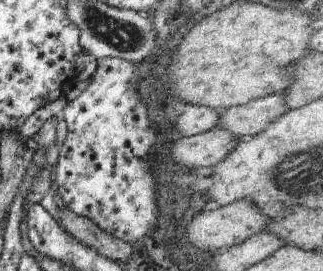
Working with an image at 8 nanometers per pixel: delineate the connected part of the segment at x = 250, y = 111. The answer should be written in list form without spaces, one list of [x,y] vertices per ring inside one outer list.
[[[283,92],[273,93],[259,100],[222,110],[218,126],[227,128],[239,139],[251,138],[289,110],[291,108],[288,107]]]

